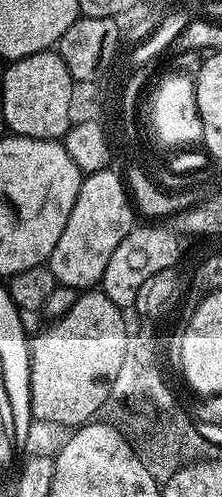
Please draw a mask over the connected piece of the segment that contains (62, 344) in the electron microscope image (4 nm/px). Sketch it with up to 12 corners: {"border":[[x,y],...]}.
{"border":[[79,294],[30,339],[30,414],[79,428],[122,360],[118,305]]}

